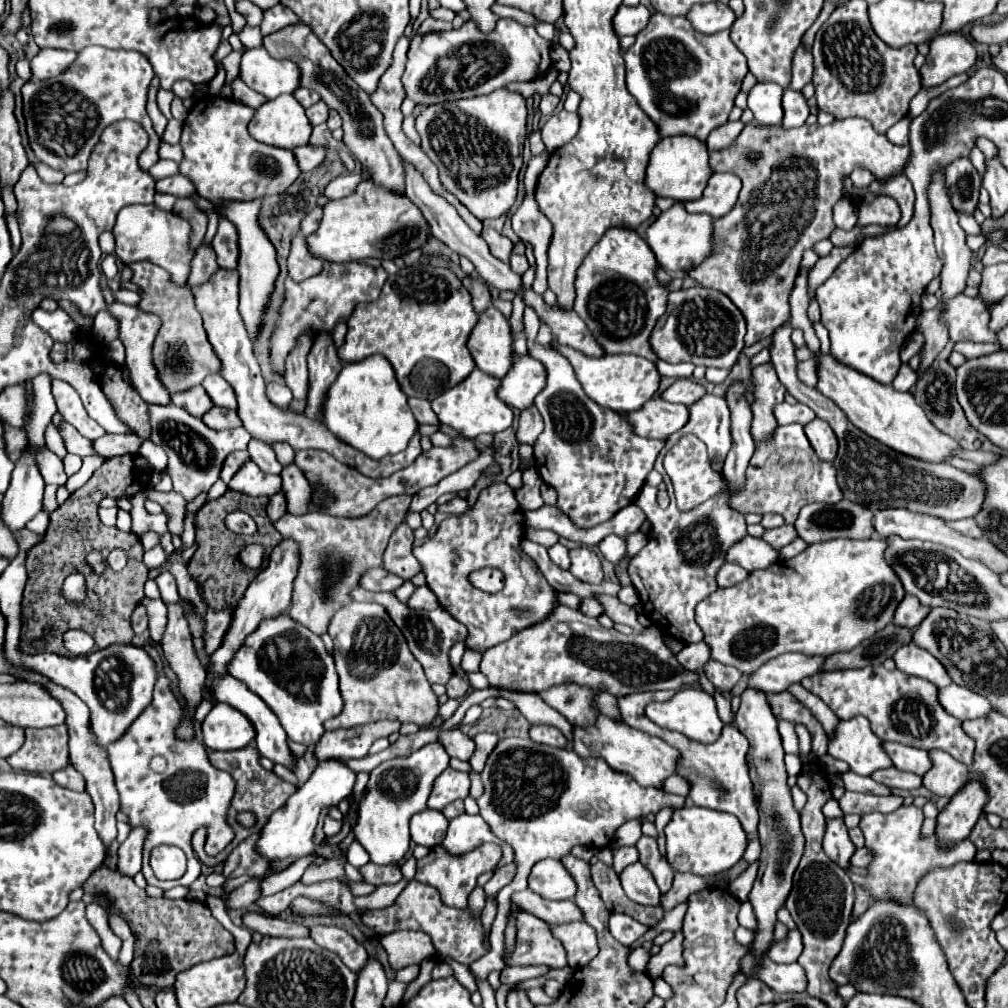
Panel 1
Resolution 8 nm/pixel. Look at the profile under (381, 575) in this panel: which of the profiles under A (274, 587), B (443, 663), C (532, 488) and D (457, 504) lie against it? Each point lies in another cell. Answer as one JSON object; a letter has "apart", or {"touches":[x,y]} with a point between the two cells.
{"A":"apart","B":{"touches":[375,591]},"C":"apart","D":"apart"}

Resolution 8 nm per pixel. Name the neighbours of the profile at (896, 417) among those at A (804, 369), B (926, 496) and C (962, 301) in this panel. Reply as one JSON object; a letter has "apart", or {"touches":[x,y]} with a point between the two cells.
{"A":{"touches":[817,371]},"B":{"touches":[873,437]},"C":"apart"}

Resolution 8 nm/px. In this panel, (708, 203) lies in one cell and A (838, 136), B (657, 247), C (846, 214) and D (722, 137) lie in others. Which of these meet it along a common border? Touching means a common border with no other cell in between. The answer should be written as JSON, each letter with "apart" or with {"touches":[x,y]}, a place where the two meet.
{"A":{"touches":[738,193]},"B":{"touches":[696,213]},"C":"apart","D":"apart"}

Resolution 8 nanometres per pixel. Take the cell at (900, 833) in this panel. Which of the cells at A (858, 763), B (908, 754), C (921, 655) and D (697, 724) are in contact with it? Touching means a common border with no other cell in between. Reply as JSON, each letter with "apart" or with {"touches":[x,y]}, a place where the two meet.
{"A":"apart","B":"apart","C":"apart","D":"apart"}

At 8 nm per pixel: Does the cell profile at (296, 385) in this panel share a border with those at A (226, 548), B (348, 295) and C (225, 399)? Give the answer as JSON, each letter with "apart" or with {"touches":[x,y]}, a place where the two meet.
{"A":"apart","B":{"touches":[293,347]},"C":"apart"}

